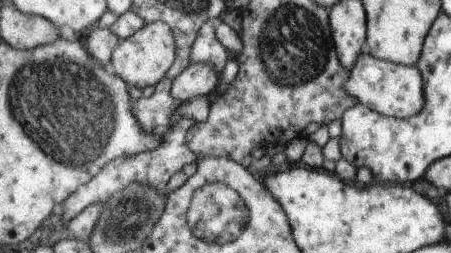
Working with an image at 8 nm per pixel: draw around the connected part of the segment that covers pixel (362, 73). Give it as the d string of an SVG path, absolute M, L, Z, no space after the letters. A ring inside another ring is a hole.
M367 50L352 68L351 78L345 84L345 88L357 97L363 106L376 110L384 117L409 118L419 114L425 107L426 86L423 74L417 66L381 60L371 56Z

